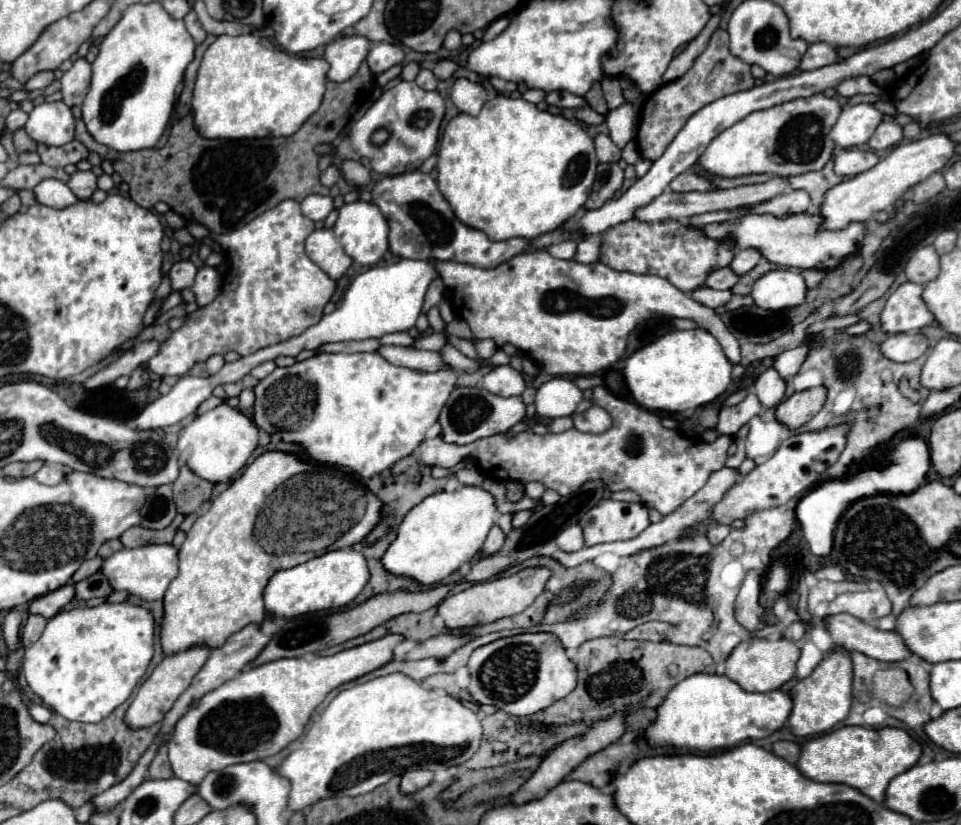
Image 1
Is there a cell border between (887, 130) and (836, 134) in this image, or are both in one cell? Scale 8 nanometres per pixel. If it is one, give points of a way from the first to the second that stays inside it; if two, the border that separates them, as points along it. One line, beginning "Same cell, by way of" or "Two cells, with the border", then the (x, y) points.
Two cells, with the border (865, 147), (866, 143), (871, 139), (871, 136), (875, 133), (877, 126), (879, 126), (879, 124), (885, 118)

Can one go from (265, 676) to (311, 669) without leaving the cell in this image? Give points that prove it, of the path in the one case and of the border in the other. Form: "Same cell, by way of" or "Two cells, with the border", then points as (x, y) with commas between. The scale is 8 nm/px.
Same cell, by way of (310, 690)

